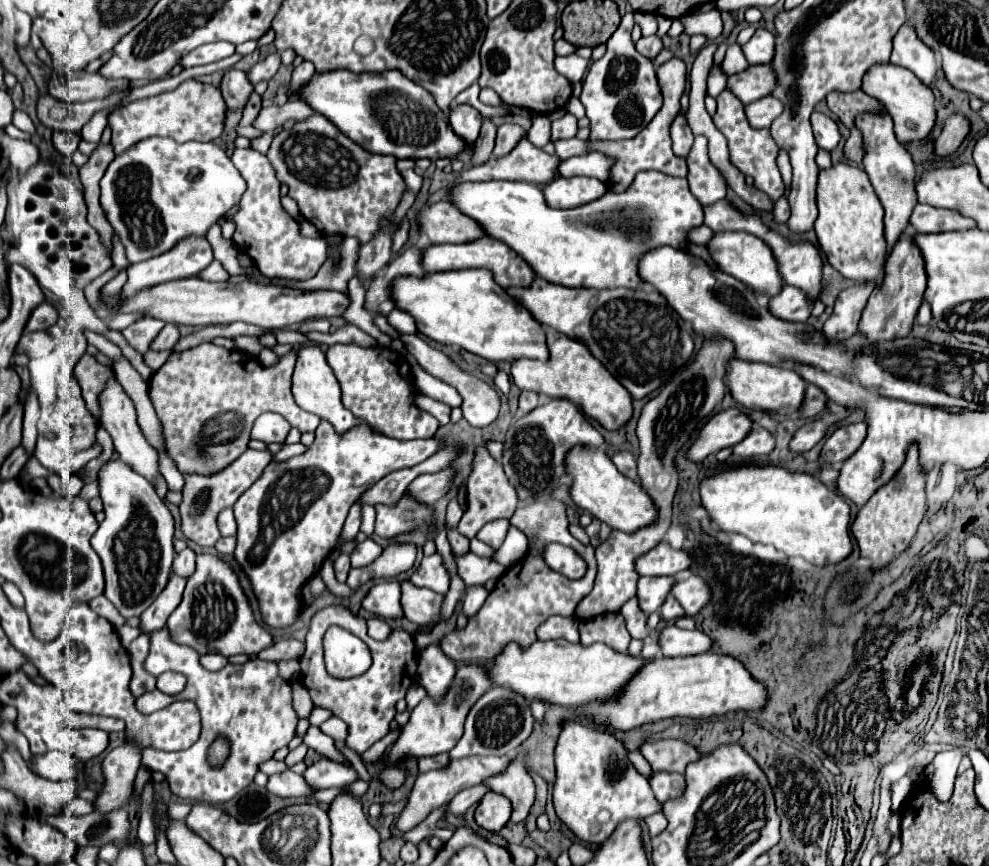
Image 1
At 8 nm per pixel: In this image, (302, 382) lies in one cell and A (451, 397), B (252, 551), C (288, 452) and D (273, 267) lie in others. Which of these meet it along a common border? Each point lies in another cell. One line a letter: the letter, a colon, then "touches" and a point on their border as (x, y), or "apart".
A: apart
B: touches (335, 429)
C: apart
D: apart

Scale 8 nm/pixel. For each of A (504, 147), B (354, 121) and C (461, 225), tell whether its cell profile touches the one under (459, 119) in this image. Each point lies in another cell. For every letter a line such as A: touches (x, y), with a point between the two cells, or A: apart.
A: apart
B: touches (456, 133)
C: apart

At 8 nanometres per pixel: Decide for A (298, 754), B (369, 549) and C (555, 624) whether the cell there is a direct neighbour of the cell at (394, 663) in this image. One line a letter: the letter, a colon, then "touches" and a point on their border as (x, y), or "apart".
A: apart
B: apart
C: apart

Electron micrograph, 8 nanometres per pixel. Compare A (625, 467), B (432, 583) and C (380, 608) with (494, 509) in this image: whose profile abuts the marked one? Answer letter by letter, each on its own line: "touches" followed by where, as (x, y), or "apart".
A: apart
B: apart
C: apart

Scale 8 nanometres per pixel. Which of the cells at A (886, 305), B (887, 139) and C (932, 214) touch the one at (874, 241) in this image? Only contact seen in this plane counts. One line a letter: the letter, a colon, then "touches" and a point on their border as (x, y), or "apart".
A: touches (885, 272)
B: touches (880, 203)
C: apart

